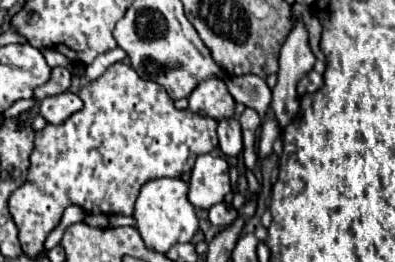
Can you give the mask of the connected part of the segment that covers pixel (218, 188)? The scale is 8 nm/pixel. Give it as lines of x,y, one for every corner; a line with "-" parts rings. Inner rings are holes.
213,154
199,156
191,170
189,202
195,208
209,210
213,204
223,202
229,190
231,190
231,180
229,180
227,160

